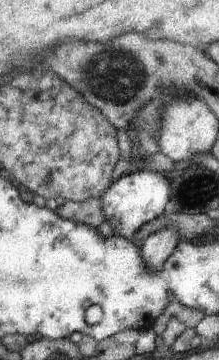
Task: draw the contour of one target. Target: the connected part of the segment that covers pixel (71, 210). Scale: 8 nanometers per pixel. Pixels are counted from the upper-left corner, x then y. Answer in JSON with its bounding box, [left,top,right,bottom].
[55,196,106,228]

